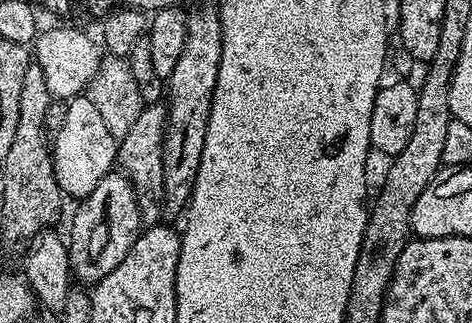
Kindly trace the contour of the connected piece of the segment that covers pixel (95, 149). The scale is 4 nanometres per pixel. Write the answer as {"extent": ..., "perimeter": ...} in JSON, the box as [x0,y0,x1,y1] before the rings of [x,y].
{"extent":[51,95,119,199],"perimeter":[[[78,95],[68,106],[67,119],[63,119],[63,127],[55,131],[57,138],[51,141],[53,170],[62,194],[69,196],[70,193],[74,199],[80,199],[95,191],[97,184],[114,168],[119,141],[107,131],[107,123],[103,123],[95,103],[91,103],[88,96]]]}

